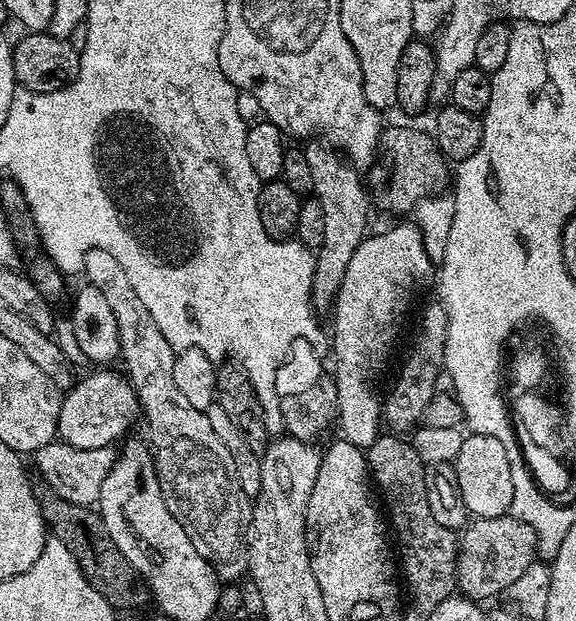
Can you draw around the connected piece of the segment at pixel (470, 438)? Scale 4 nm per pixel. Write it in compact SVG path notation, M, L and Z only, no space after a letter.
M468 432L461 443L461 451L457 451L453 462L453 480L458 500L475 519L497 519L511 513L513 503L513 475L509 472L509 457L505 455L505 445L493 439L493 435L477 435Z

